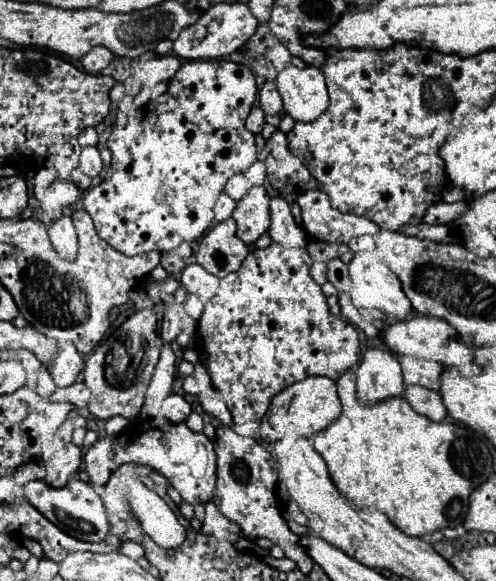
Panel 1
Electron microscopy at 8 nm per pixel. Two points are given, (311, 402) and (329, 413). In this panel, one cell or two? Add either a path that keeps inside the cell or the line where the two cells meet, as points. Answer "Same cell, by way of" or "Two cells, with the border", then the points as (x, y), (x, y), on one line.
Same cell, by way of (321, 405)

